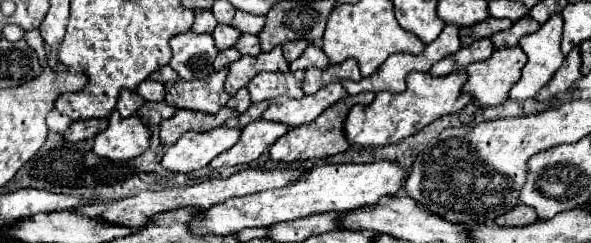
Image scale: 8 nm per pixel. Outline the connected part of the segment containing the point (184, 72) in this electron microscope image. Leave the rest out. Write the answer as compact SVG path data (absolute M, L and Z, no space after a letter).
M192 31L180 33L170 39L172 59L170 67L184 81L206 79L212 73L212 63L216 59L216 45L212 35L194 35Z

